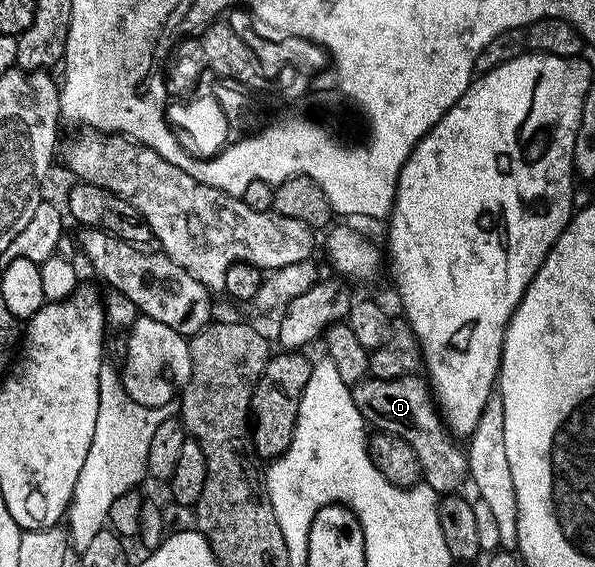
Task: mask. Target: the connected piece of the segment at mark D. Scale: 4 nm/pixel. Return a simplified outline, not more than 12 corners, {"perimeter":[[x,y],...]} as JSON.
{"perimeter":[[366,376],[351,390],[376,430],[405,439],[422,480],[455,495],[469,453],[422,376]]}

